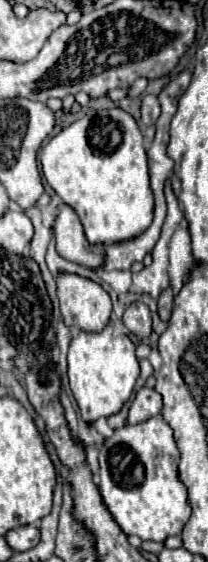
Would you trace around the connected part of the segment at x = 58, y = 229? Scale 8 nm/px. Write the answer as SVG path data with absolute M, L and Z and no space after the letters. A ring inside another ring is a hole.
M62 204L60 214L54 224L56 250L62 258L82 264L90 270L98 270L104 264L104 248L102 244L90 244L84 236L84 228L76 212Z

